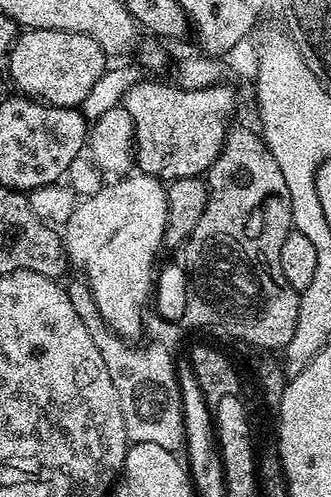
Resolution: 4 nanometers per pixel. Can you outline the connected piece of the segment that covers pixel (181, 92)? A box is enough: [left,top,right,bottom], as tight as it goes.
[122,78,236,182]

